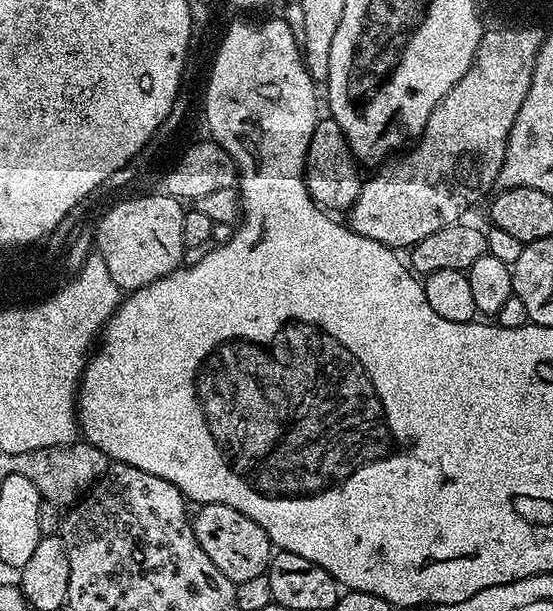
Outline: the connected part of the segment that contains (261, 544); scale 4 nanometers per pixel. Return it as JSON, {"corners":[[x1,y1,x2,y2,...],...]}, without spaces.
{"corners":[[226,504,201,505,191,519,192,531,206,556,210,556,212,563,232,582,251,580,253,576,265,573,268,561,272,559,274,547,266,531,250,516,242,516,234,508]]}

